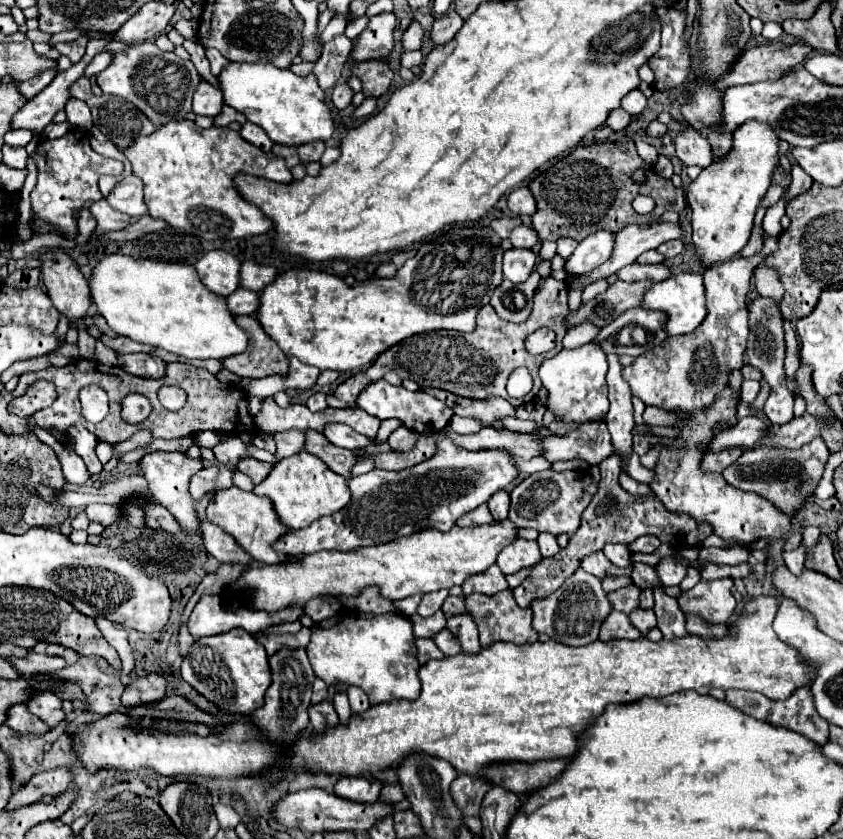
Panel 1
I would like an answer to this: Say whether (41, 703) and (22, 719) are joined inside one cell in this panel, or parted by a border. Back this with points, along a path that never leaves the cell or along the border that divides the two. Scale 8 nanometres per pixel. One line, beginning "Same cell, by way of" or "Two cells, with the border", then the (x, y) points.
Two cells, with the border (26, 705), (28, 707), (28, 710), (32, 714), (38, 716), (38, 718), (40, 718), (40, 720), (43, 720), (51, 729)

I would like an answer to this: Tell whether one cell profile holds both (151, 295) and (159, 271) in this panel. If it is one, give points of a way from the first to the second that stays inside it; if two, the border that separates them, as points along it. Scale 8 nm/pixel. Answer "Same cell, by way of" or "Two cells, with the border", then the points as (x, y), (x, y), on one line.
Same cell, by way of (152, 283)

